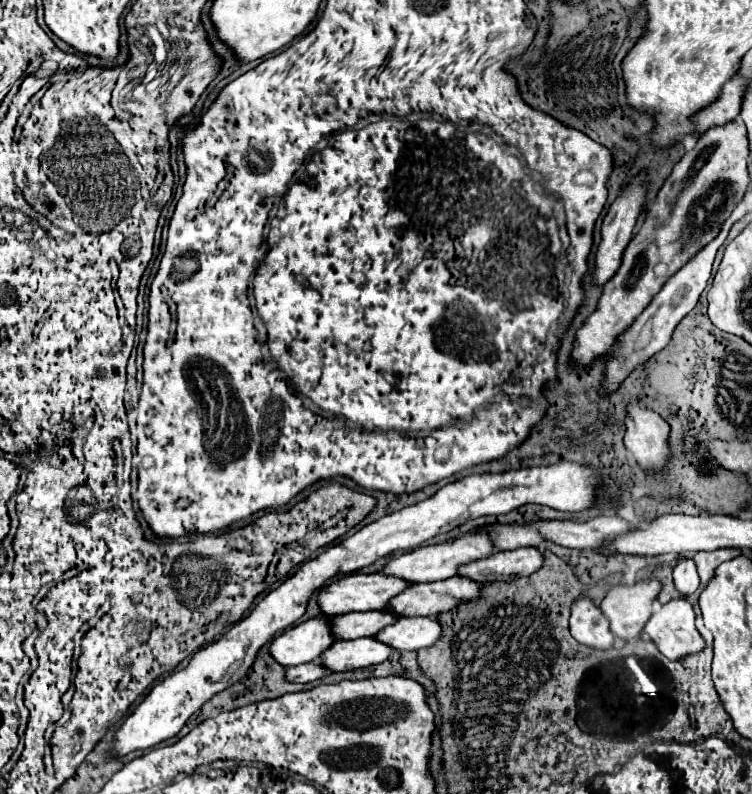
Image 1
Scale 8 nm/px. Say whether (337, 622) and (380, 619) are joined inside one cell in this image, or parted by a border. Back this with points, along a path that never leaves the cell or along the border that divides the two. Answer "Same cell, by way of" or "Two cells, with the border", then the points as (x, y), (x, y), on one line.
Same cell, by way of (358, 618)

